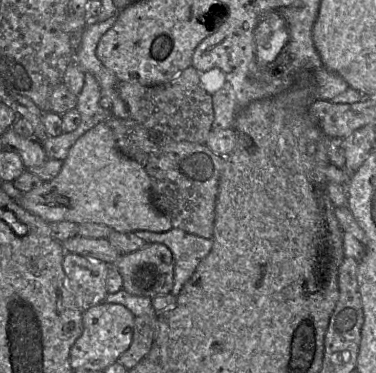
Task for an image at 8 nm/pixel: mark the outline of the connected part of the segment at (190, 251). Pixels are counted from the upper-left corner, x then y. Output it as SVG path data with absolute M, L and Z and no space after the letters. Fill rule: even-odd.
M175 227L166 232L139 230L135 233L147 243L163 243L172 252L175 266L171 294L176 297L213 246L213 238L200 237Z

